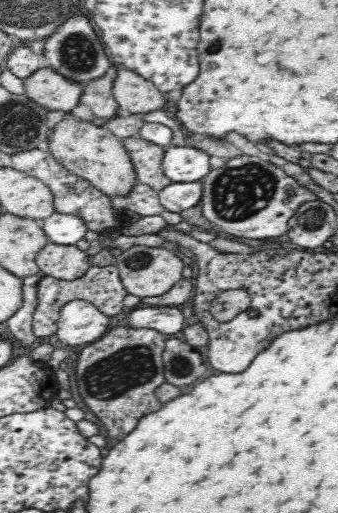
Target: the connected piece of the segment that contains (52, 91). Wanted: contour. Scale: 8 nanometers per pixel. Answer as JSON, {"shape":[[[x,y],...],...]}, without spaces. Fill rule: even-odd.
{"shape":[[[43,65],[34,74],[23,78],[24,90],[28,98],[47,111],[62,110],[70,113],[81,102],[84,84],[76,84],[56,72],[53,67]]]}

